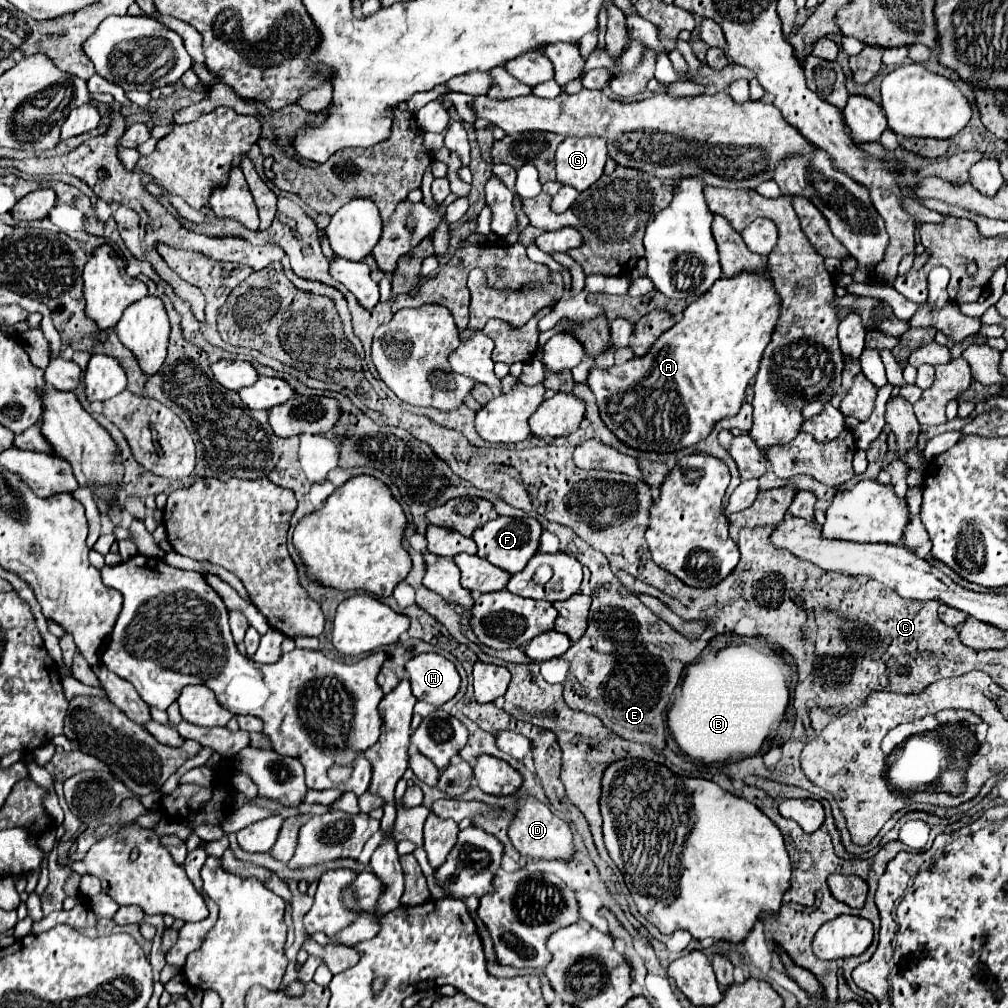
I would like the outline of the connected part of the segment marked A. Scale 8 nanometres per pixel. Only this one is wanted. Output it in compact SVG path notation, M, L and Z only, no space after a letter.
M739 273L731 279L721 277L705 295L687 305L681 321L665 331L643 357L633 357L625 365L591 369L589 389L595 395L601 421L619 441L637 451L675 453L707 439L717 421L733 417L745 397L749 381L757 375L763 349L771 341L779 317L779 297L773 281L765 273Z

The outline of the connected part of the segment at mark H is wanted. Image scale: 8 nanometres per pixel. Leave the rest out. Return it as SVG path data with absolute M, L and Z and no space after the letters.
M421 653L407 661L405 665L413 695L419 701L427 701L441 707L445 701L453 699L459 691L461 677L451 661L437 653Z

